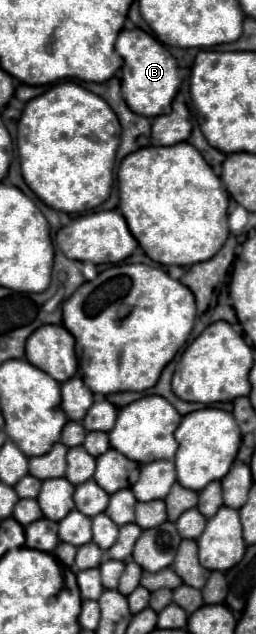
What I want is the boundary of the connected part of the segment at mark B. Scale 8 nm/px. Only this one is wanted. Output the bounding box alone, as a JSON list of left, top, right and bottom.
[116,29,180,117]

